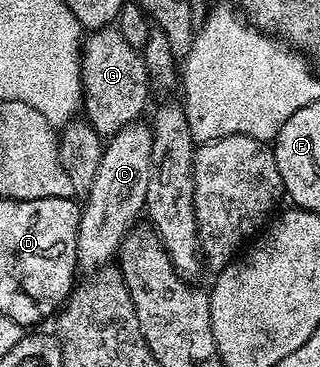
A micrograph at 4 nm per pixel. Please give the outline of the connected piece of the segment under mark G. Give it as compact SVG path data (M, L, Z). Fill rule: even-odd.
M116 26L92 32L79 51L81 57L81 98L84 118L102 137L112 137L119 129L142 118L151 88L141 52L123 38Z

